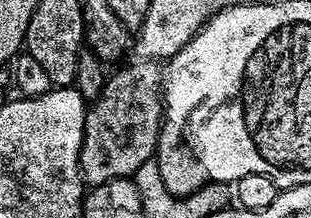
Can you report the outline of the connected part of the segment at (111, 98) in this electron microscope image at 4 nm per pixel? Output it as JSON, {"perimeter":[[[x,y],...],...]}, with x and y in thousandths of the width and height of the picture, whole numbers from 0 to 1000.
{"perimeter":[[[428,275],[428,298],[350,349],[322,440],[280,486],[270,523],[270,633],[257,679],[257,807],[286,853],[341,844],[354,826],[421,817],[457,748],[492,734],[502,642],[514,615],[514,560],[527,546],[521,440],[521,317],[505,284]]]}

